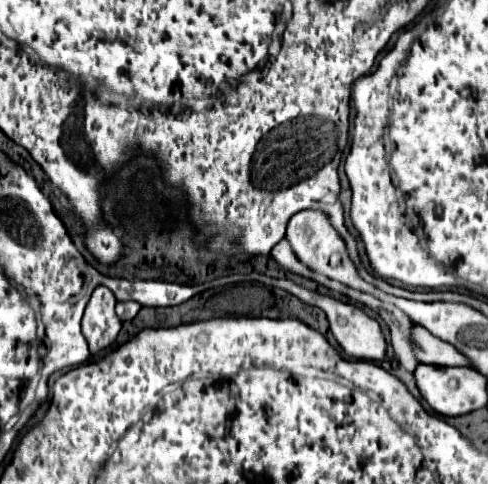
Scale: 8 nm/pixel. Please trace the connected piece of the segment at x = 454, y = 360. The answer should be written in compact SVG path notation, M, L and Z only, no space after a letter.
M413 325L411 329L411 347L419 363L439 365L439 367L465 367L469 361L449 343L433 337L425 327Z

